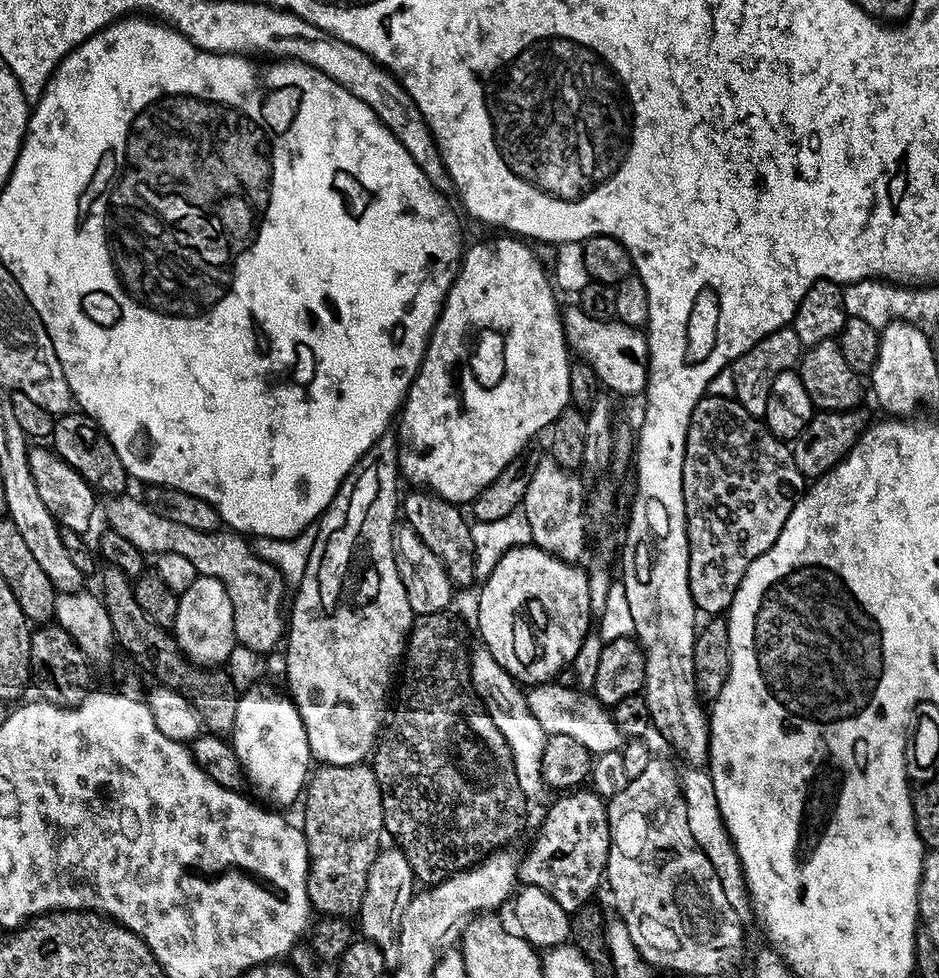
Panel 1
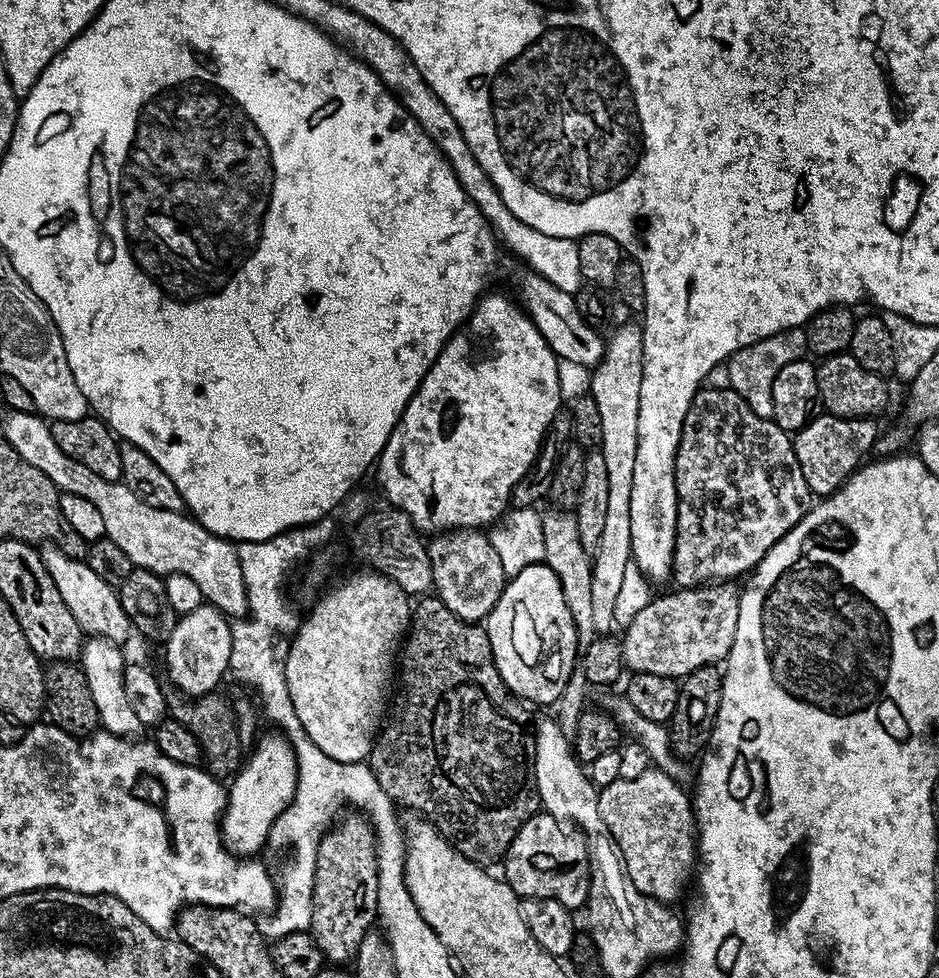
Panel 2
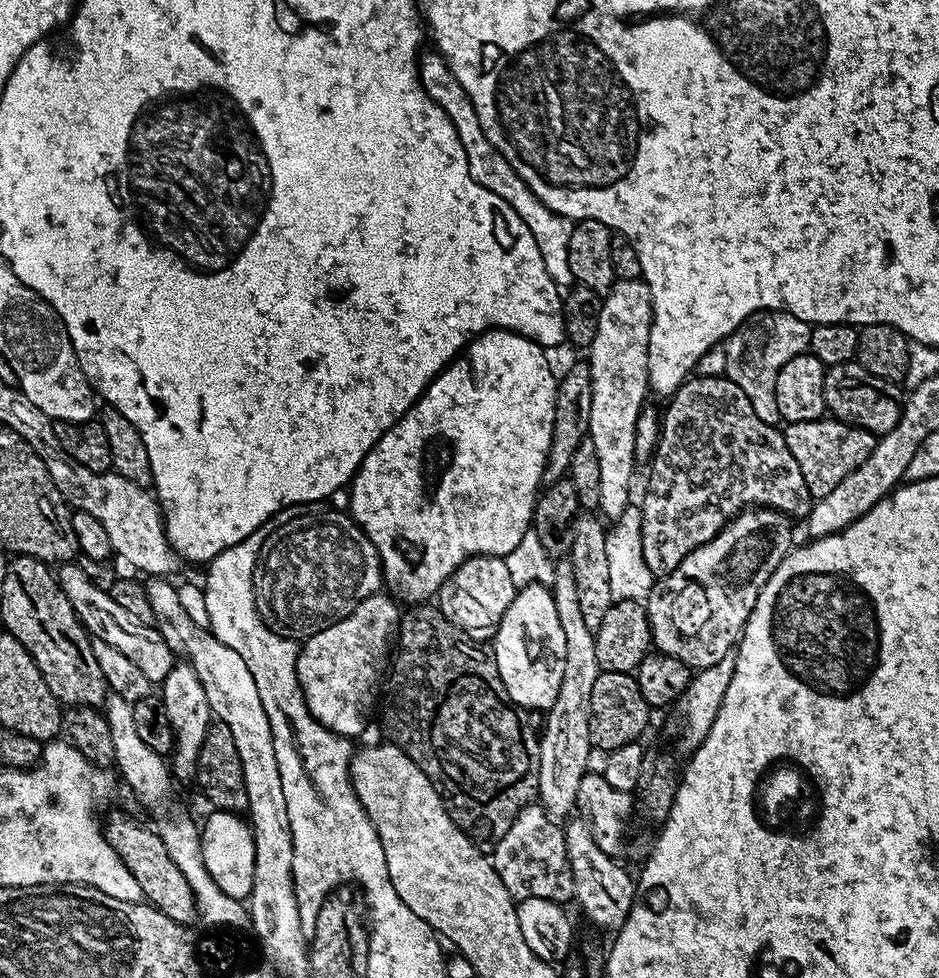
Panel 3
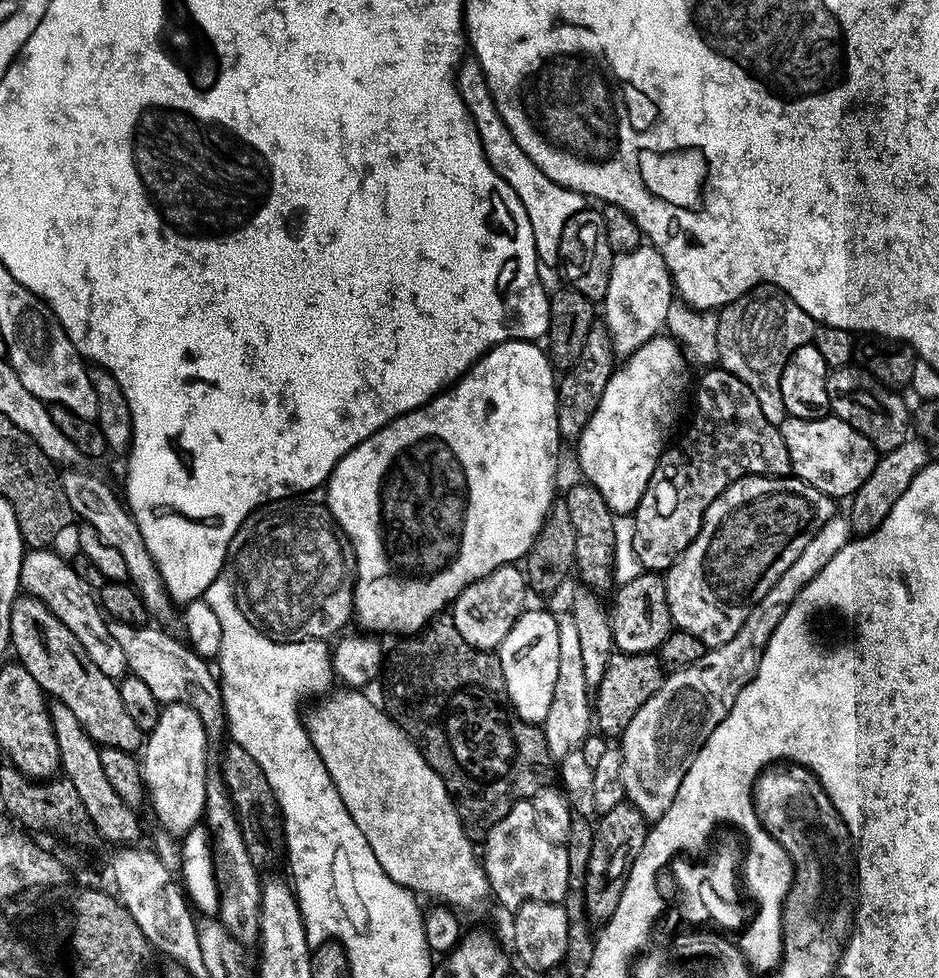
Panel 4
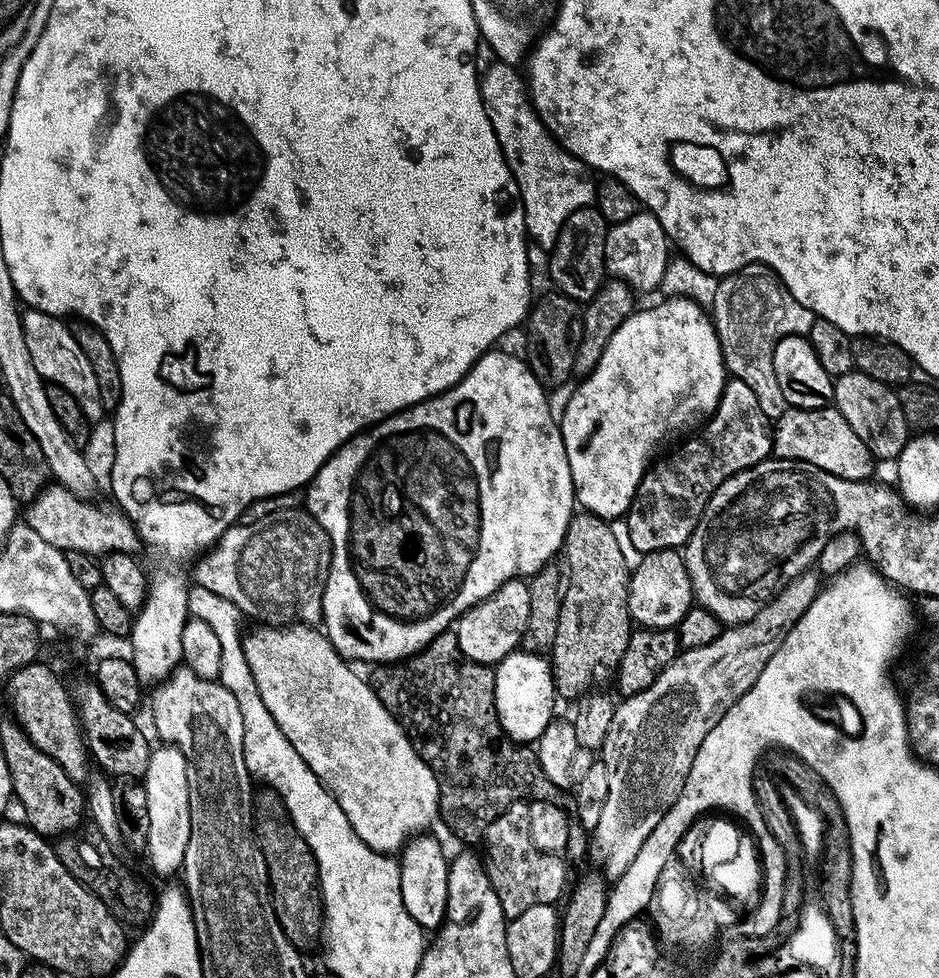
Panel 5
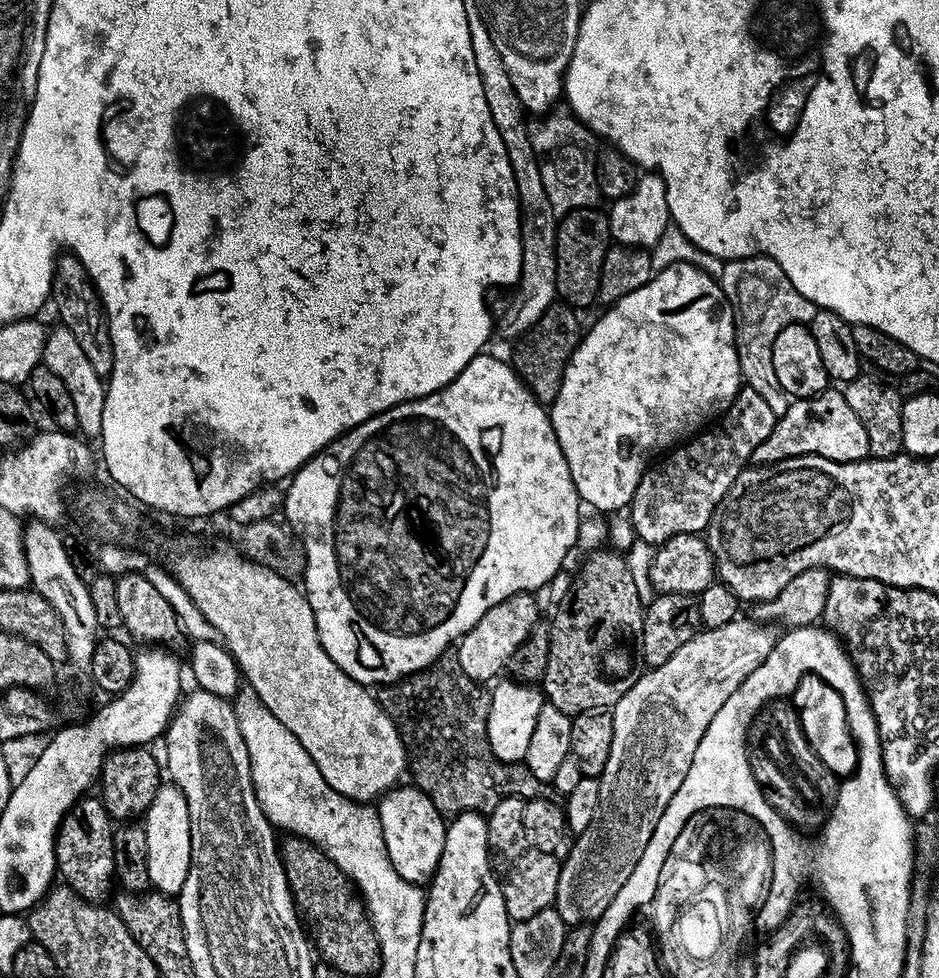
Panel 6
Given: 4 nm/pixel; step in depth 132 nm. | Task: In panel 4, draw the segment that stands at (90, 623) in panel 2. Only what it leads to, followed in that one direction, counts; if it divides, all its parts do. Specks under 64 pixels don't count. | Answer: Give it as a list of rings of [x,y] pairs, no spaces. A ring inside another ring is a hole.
[[[109,623],[108,629],[122,646],[122,654],[126,654],[128,672],[142,678],[154,698],[160,700],[161,705],[189,704],[202,720],[202,726],[208,732],[209,741],[216,739],[226,732],[226,717],[224,715],[224,697],[217,677],[207,668],[205,657],[196,655],[183,639],[175,640],[168,632],[159,632],[156,626],[136,628],[133,624]]]

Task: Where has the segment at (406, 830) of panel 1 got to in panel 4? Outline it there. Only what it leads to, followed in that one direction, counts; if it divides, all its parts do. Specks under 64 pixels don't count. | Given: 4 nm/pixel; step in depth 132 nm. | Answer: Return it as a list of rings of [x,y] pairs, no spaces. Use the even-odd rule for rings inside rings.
[[[438,615],[424,628],[395,642],[382,668],[383,707],[420,749],[428,765],[443,778],[468,839],[483,841],[494,822],[506,818],[510,806],[519,800],[531,800],[539,788],[549,783],[548,775],[554,772],[553,749],[546,742],[543,727],[526,722],[513,712],[499,655],[470,646],[470,642],[458,634],[451,615]]]

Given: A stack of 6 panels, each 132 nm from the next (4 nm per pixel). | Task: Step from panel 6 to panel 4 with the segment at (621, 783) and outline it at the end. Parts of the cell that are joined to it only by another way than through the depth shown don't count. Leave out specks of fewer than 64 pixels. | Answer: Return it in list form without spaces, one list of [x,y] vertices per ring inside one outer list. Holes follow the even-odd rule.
[[[834,514],[810,538],[810,542],[802,549],[802,554],[794,558],[794,566],[766,590],[762,602],[758,602],[750,610],[742,630],[717,648],[705,651],[704,656],[693,664],[677,667],[669,671],[660,688],[651,698],[630,718],[630,722],[618,737],[618,747],[622,754],[622,786],[627,803],[640,811],[645,820],[654,822],[662,818],[670,810],[670,802],[674,802],[674,794],[678,794],[678,786],[682,786],[682,778],[686,778],[686,770],[694,758],[698,758],[698,750],[718,730],[722,718],[730,714],[734,702],[738,702],[738,694],[756,677],[762,654],[770,642],[770,634],[782,620],[782,614],[794,602],[794,598],[801,592],[853,539],[852,524],[847,515]]]

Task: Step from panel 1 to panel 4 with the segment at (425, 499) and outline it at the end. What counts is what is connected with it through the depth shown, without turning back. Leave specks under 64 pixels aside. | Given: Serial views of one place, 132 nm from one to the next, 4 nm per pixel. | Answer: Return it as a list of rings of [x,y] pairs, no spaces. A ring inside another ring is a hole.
[[[516,564],[498,566],[498,570],[470,582],[470,586],[458,594],[458,598],[450,605],[450,615],[454,626],[458,626],[458,634],[462,634],[470,646],[496,650],[506,634],[510,634],[516,619],[526,610],[524,599],[527,596],[530,596],[530,585],[525,569]]]

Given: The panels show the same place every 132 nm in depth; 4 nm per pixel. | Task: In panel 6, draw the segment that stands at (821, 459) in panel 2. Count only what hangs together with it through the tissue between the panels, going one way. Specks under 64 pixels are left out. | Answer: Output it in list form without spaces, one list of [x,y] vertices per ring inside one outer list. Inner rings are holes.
[[[825,390],[819,396],[796,398],[791,401],[784,416],[779,417],[772,433],[776,435],[774,444],[762,442],[750,457],[756,466],[775,464],[772,454],[780,454],[786,450],[786,458],[795,456],[821,456],[827,460],[862,460],[868,456],[868,439],[866,426],[850,410],[850,402],[846,402],[843,391]]]

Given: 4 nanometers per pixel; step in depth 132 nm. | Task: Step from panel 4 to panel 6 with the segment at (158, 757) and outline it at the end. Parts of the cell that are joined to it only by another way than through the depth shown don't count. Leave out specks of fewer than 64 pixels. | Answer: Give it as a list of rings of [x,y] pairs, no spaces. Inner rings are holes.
[[[171,782],[161,783],[142,823],[146,830],[152,888],[165,896],[175,897],[182,890],[190,870],[190,810],[182,790]]]

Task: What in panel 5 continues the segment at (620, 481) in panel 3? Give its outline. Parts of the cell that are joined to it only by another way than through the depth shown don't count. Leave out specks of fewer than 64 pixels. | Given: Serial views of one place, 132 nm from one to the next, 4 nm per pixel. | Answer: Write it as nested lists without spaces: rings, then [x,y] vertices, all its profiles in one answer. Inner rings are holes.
[[[638,210],[626,222],[609,227],[606,234],[606,258],[604,266],[609,277],[626,282],[633,292],[656,292],[670,259],[670,241],[662,230],[662,222],[652,212]]]

